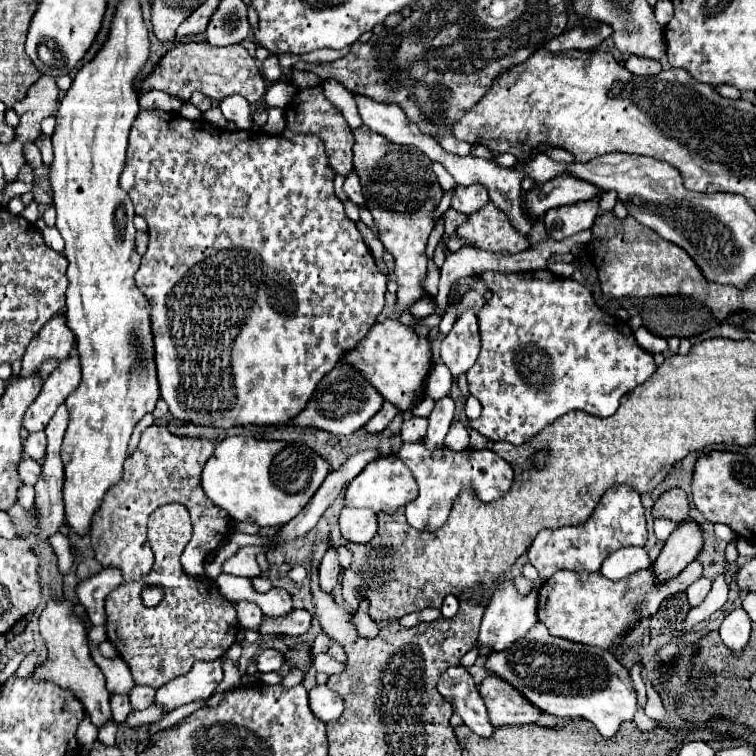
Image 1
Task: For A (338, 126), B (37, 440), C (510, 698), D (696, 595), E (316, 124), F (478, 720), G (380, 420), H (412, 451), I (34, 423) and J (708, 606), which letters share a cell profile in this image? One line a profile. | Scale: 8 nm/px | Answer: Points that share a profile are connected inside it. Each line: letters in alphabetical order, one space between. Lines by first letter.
A E
B
C
D
F
G
H
I
J

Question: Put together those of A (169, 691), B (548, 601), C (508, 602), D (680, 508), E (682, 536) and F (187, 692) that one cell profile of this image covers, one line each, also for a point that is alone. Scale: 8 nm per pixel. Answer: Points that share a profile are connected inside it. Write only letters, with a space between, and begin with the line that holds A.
A F
B
C
D
E

